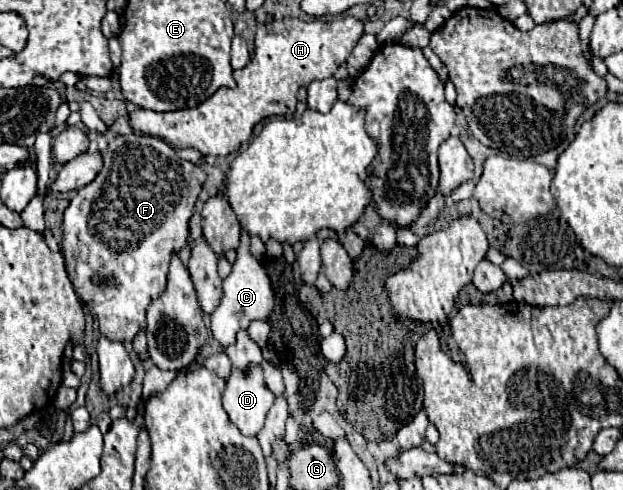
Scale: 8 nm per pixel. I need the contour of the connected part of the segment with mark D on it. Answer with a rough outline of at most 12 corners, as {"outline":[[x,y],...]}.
{"outline":[[259,365],[231,369],[223,407],[243,435],[263,429],[275,395]]}

